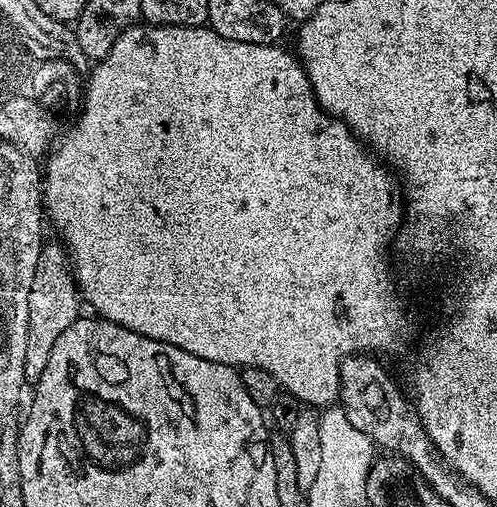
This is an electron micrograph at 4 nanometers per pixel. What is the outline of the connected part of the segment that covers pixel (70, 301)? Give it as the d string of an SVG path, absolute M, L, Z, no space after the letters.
M43 244L40 251L40 263L36 263L36 275L32 278L32 292L28 295L28 347L24 362L27 378L37 379L40 375L44 375L44 367L48 367L48 359L52 356L52 347L56 347L56 339L60 339L60 335L64 335L64 331L68 331L68 327L72 327L72 323L80 316L78 305L80 306L80 294L78 283L74 280L70 254L61 244Z

